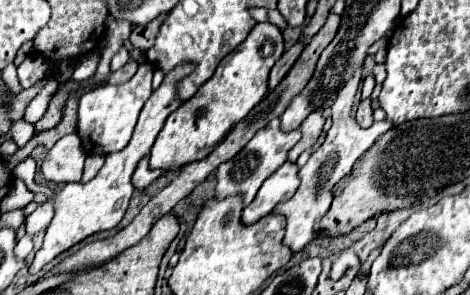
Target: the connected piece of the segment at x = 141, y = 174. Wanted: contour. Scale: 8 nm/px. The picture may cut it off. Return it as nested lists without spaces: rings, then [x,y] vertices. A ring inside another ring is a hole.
[[[148,155],[138,163],[138,167],[136,167],[136,171],[134,171],[134,175],[132,175],[132,183],[134,183],[134,187],[140,191],[140,189],[144,189],[146,185],[150,185],[154,179],[158,179],[162,175],[162,169],[150,169],[148,167]]]

